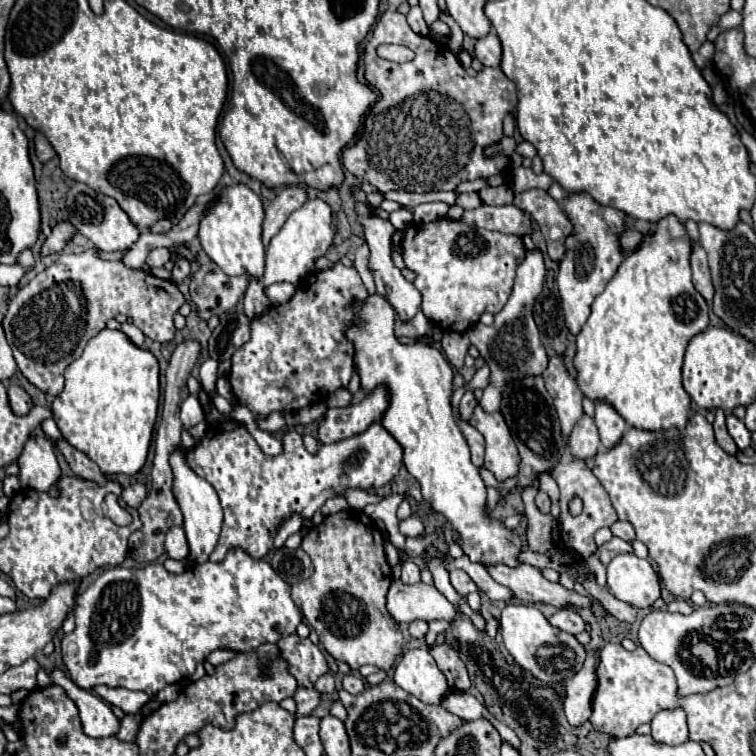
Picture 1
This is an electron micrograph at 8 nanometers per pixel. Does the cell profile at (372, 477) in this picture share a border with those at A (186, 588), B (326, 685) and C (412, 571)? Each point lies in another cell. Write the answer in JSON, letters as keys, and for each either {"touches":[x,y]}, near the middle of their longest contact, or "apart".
{"A":{"touches":[241,548]},"B":"apart","C":"apart"}

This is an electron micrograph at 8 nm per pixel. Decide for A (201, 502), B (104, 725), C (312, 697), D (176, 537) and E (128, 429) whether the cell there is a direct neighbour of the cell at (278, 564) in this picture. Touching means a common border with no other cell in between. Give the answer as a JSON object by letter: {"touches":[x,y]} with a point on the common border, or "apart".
{"A":"apart","B":"apart","C":"apart","D":"apart","E":"apart"}

